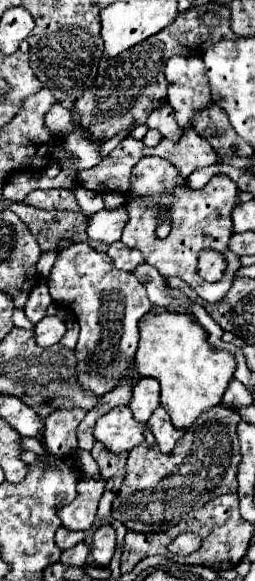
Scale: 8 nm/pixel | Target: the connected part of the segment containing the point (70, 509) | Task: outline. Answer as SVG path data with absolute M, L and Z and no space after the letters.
M80 480L74 502L58 510L62 526L68 530L88 530L96 520L98 500L104 492L104 480Z

